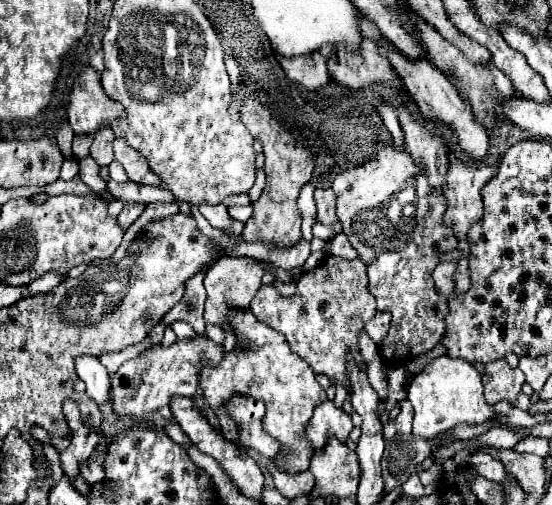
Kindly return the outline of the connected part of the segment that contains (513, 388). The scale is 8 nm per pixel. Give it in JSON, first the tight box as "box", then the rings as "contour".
{"box":[483,360,525,404],"contour":[[[495,360],[491,364],[483,366],[483,388],[485,388],[485,400],[495,404],[495,400],[509,400],[515,404],[515,396],[521,392],[521,384],[525,382],[523,372],[519,368],[511,368],[505,360]]]}

